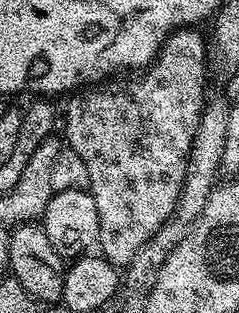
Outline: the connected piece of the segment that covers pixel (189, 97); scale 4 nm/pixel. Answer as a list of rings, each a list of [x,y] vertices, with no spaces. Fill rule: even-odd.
[[[187,27],[171,33],[170,36],[162,42],[162,50],[158,53],[157,57],[153,58],[145,69],[135,72],[133,76],[131,76],[134,77],[131,81],[122,81],[126,79],[114,79],[111,80],[109,84],[102,83],[97,87],[87,88],[85,91],[71,96],[69,98],[71,101],[66,105],[66,133],[64,132],[64,141],[72,151],[76,151],[76,155],[80,155],[80,159],[84,159],[84,163],[88,163],[88,179],[90,180],[88,192],[96,199],[96,211],[100,215],[100,231],[98,232],[97,248],[100,250],[101,256],[105,257],[106,262],[112,266],[129,267],[136,259],[139,251],[142,250],[165,225],[169,225],[172,218],[178,212],[178,200],[180,199],[182,188],[184,187],[186,166],[190,163],[190,149],[194,146],[194,136],[198,130],[198,118],[202,116],[204,102],[208,97],[205,85],[206,45],[202,42],[202,37],[198,32],[199,30],[197,28]]]

